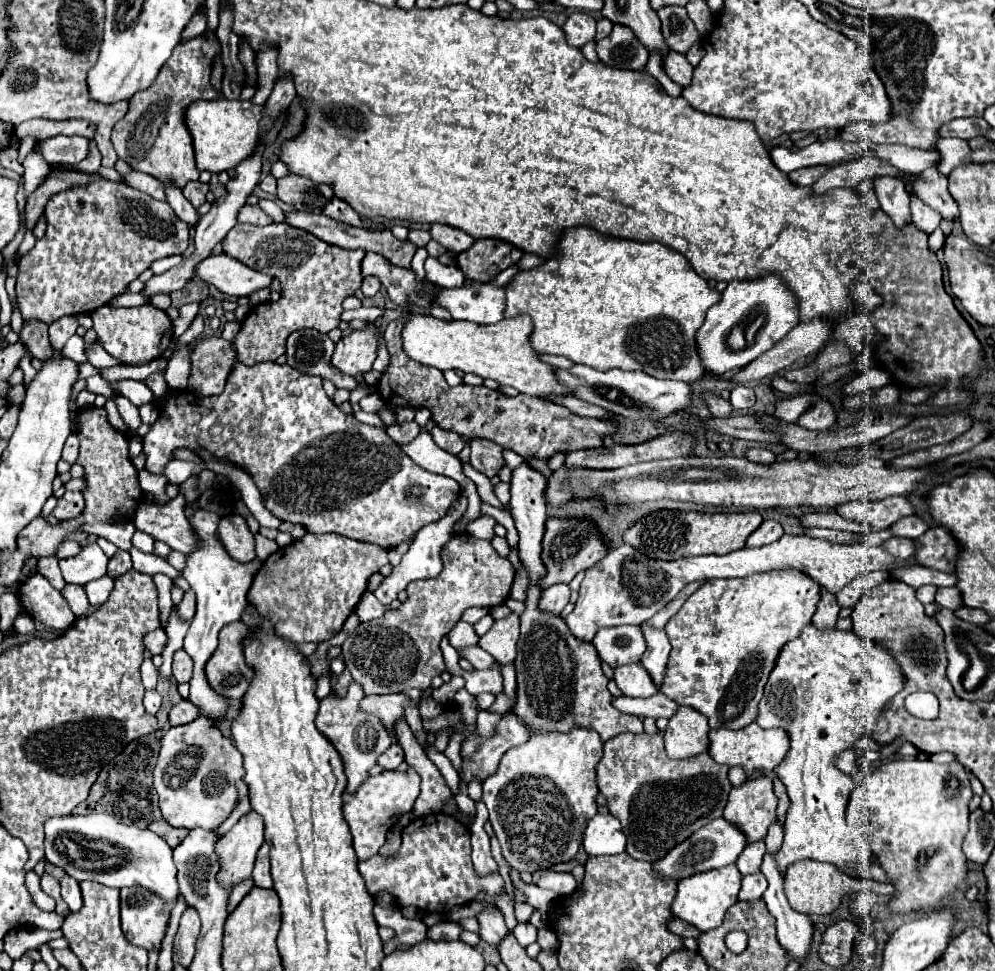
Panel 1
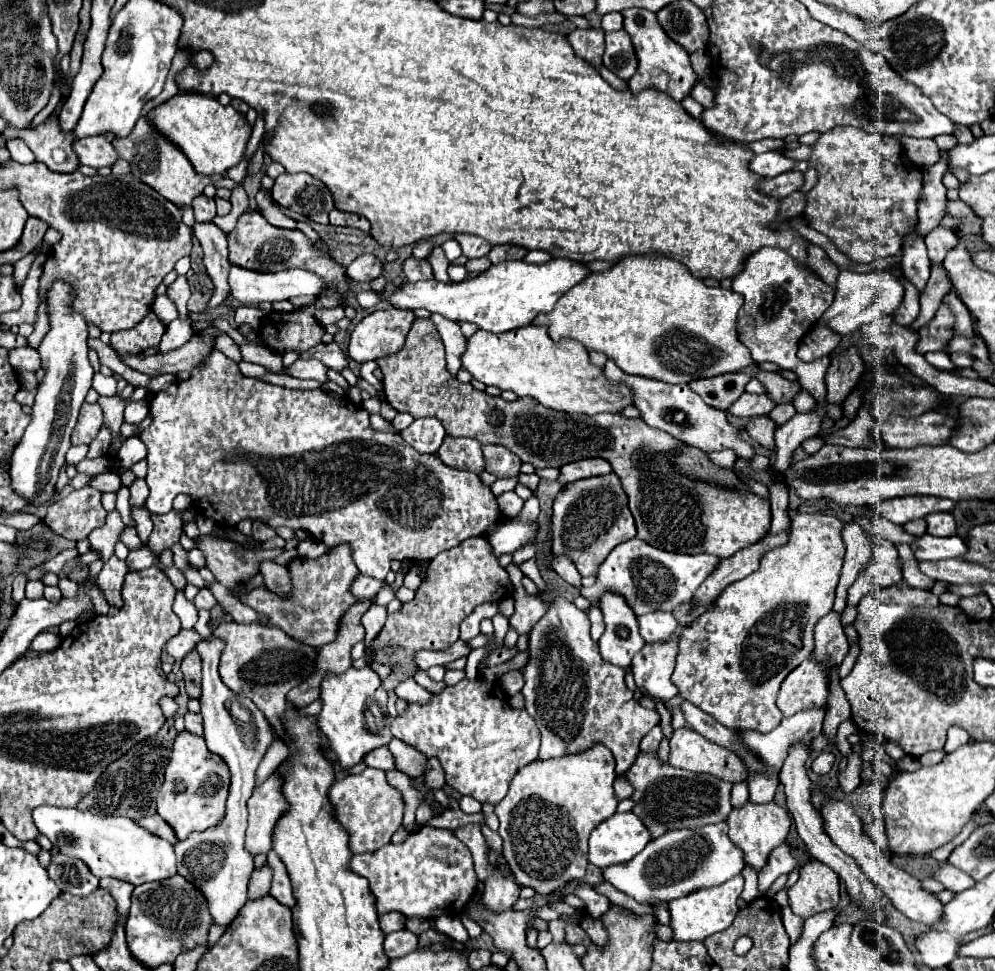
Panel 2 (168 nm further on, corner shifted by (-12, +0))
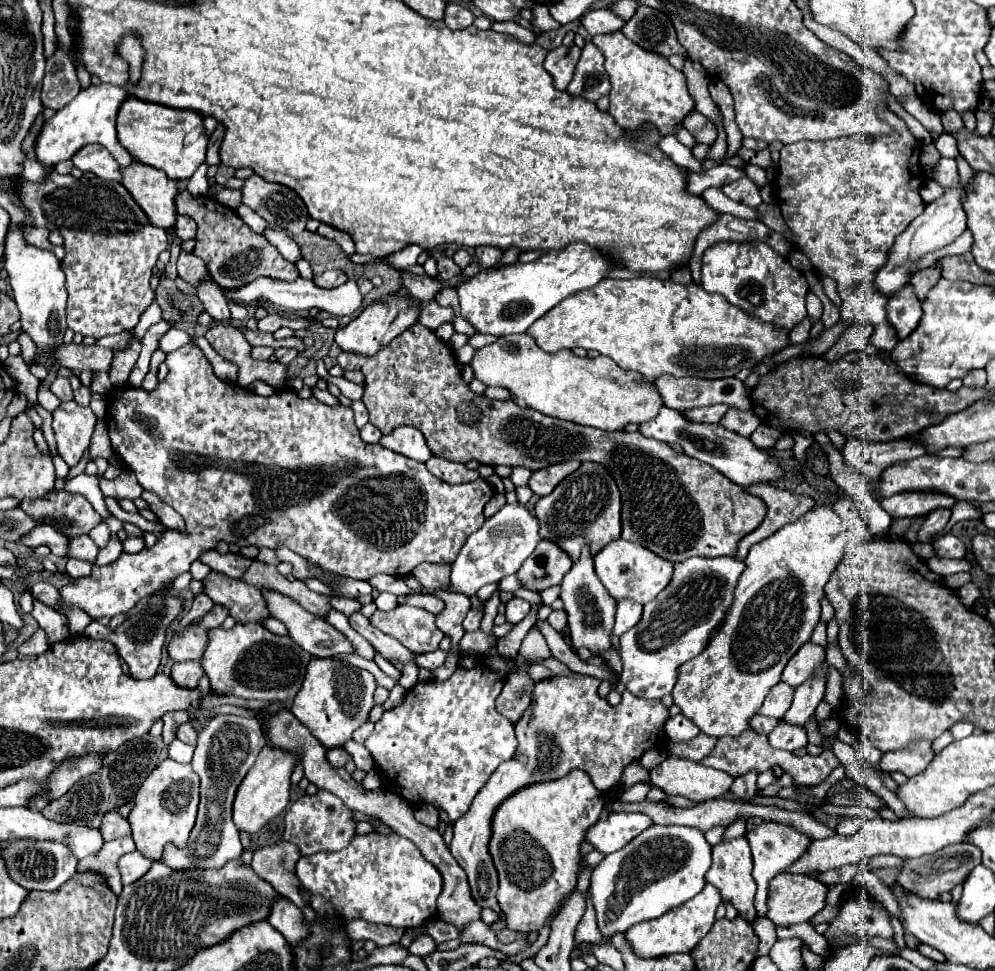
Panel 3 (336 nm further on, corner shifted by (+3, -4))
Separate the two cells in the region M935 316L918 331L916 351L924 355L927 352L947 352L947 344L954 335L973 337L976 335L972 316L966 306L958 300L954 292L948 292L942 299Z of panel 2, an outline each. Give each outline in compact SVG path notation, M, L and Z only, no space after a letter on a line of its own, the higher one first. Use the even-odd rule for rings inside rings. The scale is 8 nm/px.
M954 292L946 293L942 303L948 305L948 308L955 316L954 335L965 337L976 335L975 325L971 320L972 316L970 316L968 308L958 300L958 296Z
M939 305L935 316L930 322L921 326L918 331L918 342L916 351L924 355L927 352L947 352L947 344L954 336L955 316L948 308L948 305Z

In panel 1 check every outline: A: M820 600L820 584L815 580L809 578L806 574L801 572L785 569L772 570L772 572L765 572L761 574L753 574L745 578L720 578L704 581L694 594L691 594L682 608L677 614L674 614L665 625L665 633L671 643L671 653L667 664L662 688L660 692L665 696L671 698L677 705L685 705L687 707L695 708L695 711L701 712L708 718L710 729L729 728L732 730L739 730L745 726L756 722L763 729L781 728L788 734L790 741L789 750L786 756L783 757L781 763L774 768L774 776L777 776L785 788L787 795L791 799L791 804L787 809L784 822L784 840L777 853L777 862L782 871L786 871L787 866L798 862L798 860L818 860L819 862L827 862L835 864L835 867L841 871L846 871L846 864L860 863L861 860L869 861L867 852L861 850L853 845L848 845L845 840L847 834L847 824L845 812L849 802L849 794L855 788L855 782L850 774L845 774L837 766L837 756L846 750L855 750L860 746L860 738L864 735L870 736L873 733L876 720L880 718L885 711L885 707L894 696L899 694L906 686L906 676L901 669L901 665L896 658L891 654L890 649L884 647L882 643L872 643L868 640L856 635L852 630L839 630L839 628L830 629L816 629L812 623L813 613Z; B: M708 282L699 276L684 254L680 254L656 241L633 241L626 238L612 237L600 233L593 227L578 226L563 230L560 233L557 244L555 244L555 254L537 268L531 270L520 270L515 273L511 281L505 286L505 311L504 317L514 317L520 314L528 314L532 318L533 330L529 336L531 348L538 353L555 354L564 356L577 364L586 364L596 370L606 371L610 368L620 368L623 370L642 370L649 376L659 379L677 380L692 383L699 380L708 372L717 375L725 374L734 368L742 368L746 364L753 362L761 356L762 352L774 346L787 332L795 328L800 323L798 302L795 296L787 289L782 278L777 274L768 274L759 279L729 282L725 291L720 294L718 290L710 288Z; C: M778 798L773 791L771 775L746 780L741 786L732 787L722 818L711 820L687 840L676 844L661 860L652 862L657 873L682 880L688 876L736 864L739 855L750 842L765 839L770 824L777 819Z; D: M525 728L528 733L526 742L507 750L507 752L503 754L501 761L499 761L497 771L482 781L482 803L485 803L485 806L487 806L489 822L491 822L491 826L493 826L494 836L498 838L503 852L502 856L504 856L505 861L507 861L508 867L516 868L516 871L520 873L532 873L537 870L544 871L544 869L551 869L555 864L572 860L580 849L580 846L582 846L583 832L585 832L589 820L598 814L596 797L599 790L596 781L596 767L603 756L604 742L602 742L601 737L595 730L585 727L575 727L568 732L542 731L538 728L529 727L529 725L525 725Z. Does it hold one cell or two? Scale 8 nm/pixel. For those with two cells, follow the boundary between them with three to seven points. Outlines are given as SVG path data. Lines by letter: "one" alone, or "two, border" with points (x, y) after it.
A: two, border (811, 623), (780, 648), (763, 686), (763, 693), (757, 705), (756, 721)
B: two, border (721, 294), (706, 312), (702, 324), (694, 333), (696, 352), (700, 364), (706, 370)
C: two, border (722, 818), (730, 820), (743, 833), (748, 842)
D: one

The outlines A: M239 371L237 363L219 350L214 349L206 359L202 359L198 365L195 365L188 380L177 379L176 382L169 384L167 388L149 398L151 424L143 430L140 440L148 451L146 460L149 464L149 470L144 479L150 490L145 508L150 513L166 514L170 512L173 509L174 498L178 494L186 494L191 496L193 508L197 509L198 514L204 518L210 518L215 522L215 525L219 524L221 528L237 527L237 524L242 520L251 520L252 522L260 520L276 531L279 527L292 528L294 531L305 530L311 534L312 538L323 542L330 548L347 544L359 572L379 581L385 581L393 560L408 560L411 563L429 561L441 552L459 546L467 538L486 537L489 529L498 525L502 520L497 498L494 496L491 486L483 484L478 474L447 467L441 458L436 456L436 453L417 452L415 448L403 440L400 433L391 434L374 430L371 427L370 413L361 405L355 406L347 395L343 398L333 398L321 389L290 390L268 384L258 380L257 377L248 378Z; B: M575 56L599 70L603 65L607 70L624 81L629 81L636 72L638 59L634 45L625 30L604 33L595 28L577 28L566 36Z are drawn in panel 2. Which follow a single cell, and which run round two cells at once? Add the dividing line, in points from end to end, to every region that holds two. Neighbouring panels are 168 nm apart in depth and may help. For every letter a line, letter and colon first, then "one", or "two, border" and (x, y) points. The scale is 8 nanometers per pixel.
A: one
B: two, border (604, 33), (604, 49), (602, 64)

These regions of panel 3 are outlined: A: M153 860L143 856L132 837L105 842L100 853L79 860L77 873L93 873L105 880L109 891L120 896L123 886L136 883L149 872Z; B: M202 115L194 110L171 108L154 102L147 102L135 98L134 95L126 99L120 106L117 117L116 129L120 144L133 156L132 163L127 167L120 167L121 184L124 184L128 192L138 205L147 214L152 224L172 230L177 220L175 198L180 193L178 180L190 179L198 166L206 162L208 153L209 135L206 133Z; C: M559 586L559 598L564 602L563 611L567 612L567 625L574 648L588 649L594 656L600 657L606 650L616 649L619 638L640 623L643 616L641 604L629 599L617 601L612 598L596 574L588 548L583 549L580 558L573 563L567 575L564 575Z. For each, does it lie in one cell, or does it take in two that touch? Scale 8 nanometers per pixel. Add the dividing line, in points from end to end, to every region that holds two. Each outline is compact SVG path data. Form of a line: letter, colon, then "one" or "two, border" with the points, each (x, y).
A: two, border (137, 849), (123, 853), (116, 860), (116, 870), (123, 885)
B: two, border (133, 159), (135, 158), (161, 169), (169, 177), (177, 181)
C: two, border (617, 601), (611, 632), (612, 638), (616, 642)

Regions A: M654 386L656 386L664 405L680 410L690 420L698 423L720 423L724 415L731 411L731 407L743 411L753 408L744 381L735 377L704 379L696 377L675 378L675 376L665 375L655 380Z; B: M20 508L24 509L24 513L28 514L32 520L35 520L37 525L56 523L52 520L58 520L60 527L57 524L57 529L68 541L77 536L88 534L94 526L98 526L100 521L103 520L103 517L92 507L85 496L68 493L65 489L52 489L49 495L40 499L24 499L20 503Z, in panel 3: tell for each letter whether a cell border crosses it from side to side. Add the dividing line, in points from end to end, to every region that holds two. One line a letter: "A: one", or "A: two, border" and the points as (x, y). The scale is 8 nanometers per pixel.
A: two, border (731, 406), (727, 403), (714, 403), (707, 406), (693, 407), (683, 413)
B: one

